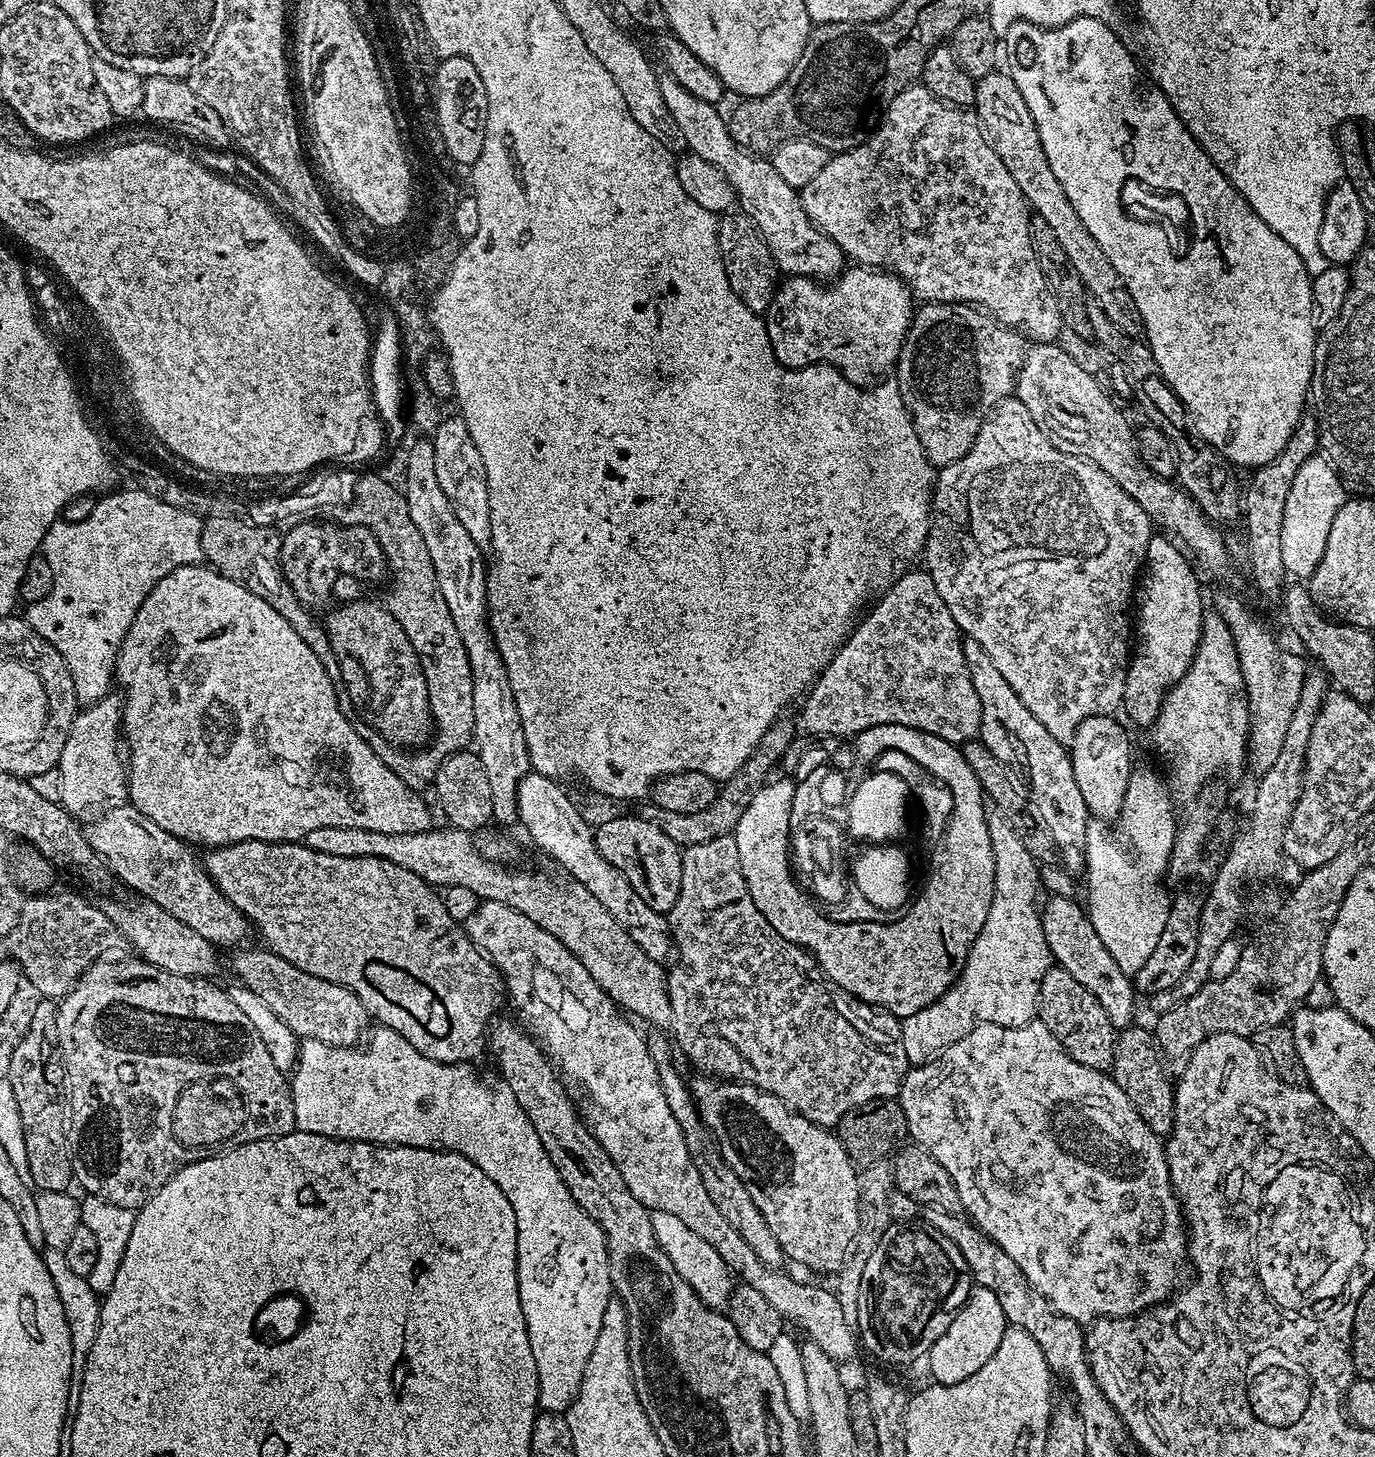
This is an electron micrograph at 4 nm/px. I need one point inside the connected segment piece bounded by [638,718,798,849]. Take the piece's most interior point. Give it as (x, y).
(721, 818)

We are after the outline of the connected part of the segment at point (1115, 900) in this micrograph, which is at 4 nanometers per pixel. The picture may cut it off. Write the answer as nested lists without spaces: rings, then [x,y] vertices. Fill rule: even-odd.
[[[1137,767],[1126,786],[1126,798],[1122,802],[1122,811],[1118,827],[1124,831],[1128,839],[1128,848],[1111,832],[1104,822],[1092,822],[1088,826],[1088,841],[1084,855],[1084,867],[1088,876],[1088,904],[1086,911],[1094,930],[1098,930],[1098,938],[1102,938],[1102,946],[1110,950],[1110,958],[1118,962],[1118,970],[1122,970],[1129,978],[1135,977],[1138,970],[1154,954],[1154,946],[1158,946],[1158,938],[1162,934],[1162,926],[1166,926],[1166,918],[1170,907],[1169,893],[1160,892],[1160,879],[1165,879],[1168,871],[1168,859],[1172,856],[1172,843],[1176,840],[1178,816],[1172,813],[1172,796],[1169,785],[1156,780],[1156,772],[1152,768]],[[1156,844],[1156,868],[1147,866]]]

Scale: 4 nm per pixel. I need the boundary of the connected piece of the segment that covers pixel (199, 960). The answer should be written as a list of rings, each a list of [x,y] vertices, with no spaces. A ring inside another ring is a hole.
[[[132,898],[129,904],[119,904],[112,900],[103,905],[104,913],[114,922],[125,941],[128,940],[137,948],[139,955],[147,963],[161,968],[164,972],[179,976],[194,976],[197,978],[212,978],[216,972],[217,949],[202,934],[190,930],[186,922],[178,922],[174,914],[166,914],[162,906],[143,898]]]

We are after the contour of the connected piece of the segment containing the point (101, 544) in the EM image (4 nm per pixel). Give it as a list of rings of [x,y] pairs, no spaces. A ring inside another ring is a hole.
[[[135,486],[129,488],[129,492],[112,490],[101,495],[96,501],[93,512],[90,513],[90,518],[86,518],[82,522],[66,522],[61,518],[50,526],[50,530],[46,530],[42,554],[46,558],[46,562],[50,562],[50,570],[54,570],[54,590],[50,590],[50,594],[46,594],[46,598],[42,598],[42,602],[34,602],[27,605],[26,608],[28,627],[49,648],[58,650],[58,654],[62,654],[62,658],[70,670],[70,678],[74,678],[76,702],[80,706],[98,702],[113,691],[116,659],[120,653],[122,642],[126,638],[126,630],[130,630],[130,622],[134,622],[134,614],[138,614],[138,610],[144,599],[150,594],[150,590],[154,590],[154,586],[158,586],[158,582],[162,582],[162,578],[166,578],[166,574],[170,574],[175,568],[200,564],[204,560],[204,552],[200,549],[200,535],[204,525],[204,520],[201,517],[186,514],[186,510],[174,510],[174,506],[169,506],[167,502],[158,502],[158,498],[150,498],[150,494],[146,494],[141,488]]]

